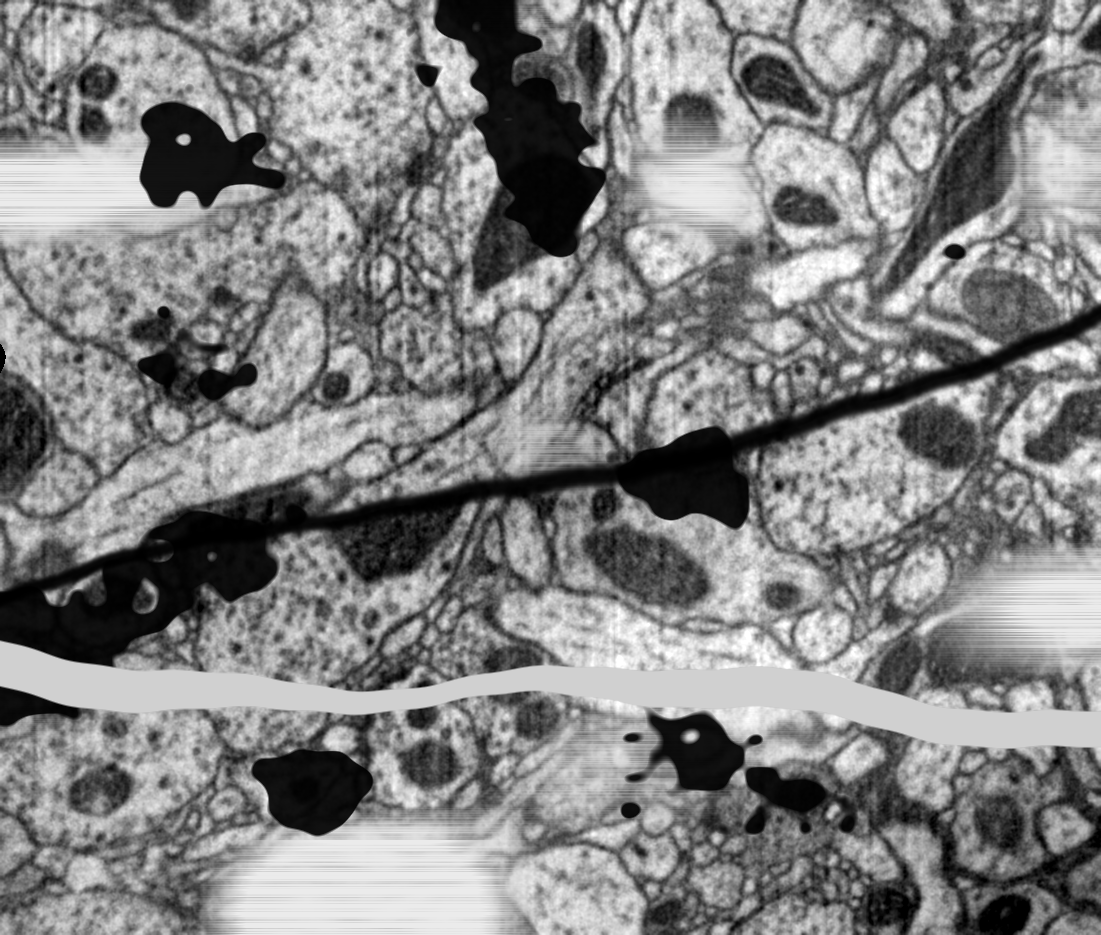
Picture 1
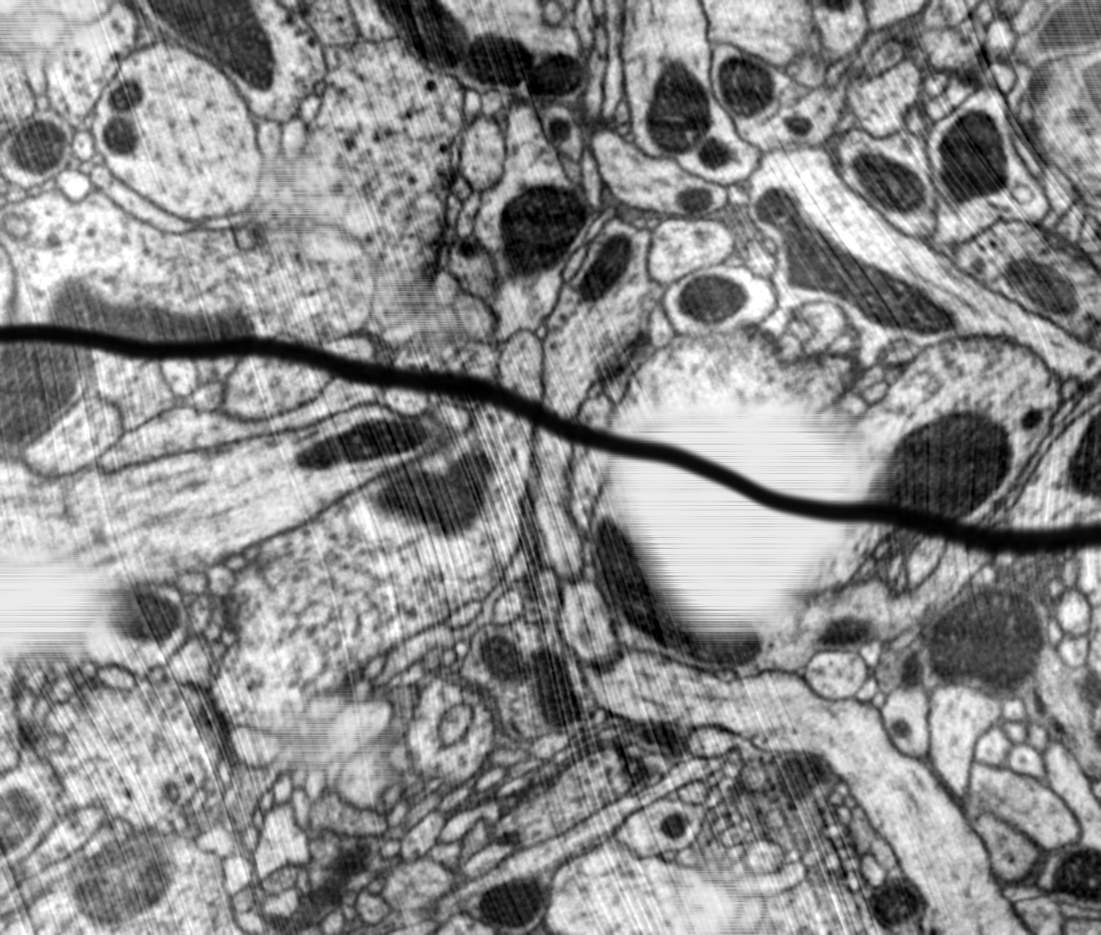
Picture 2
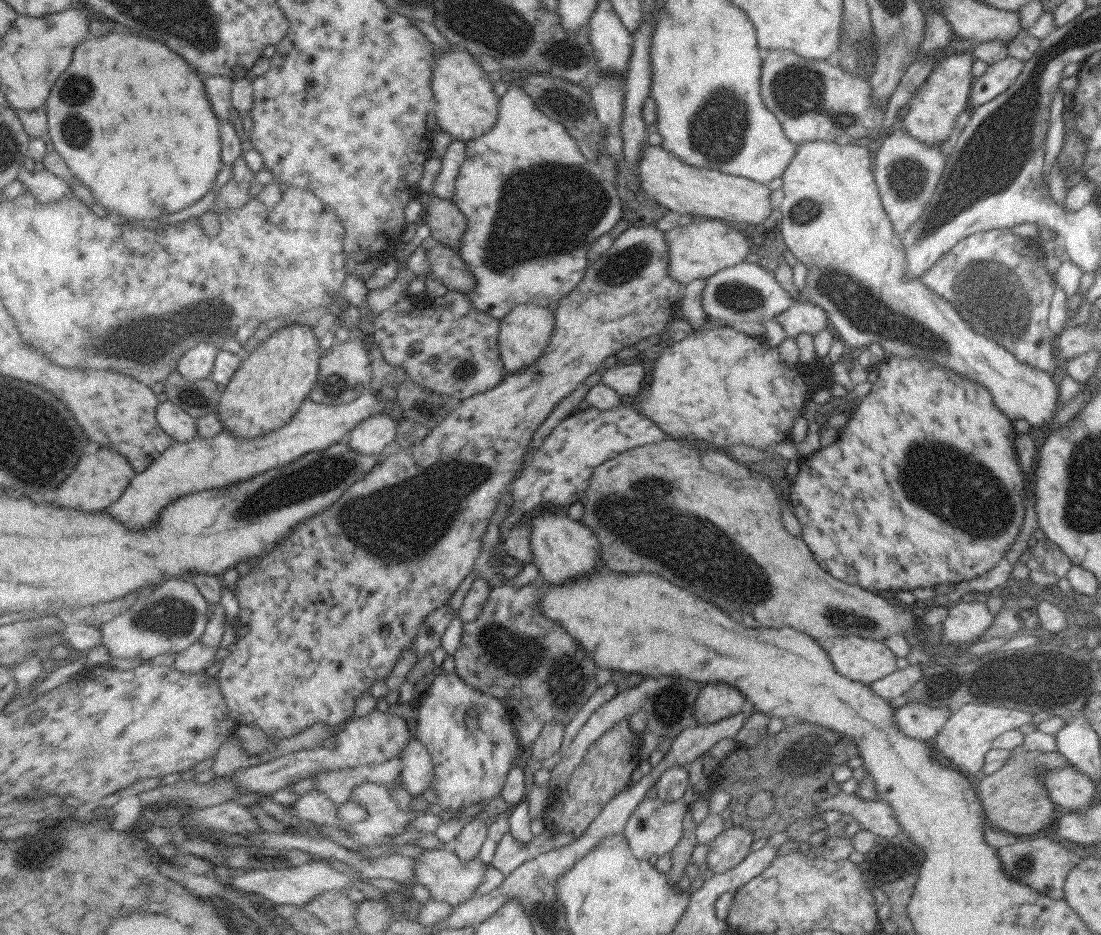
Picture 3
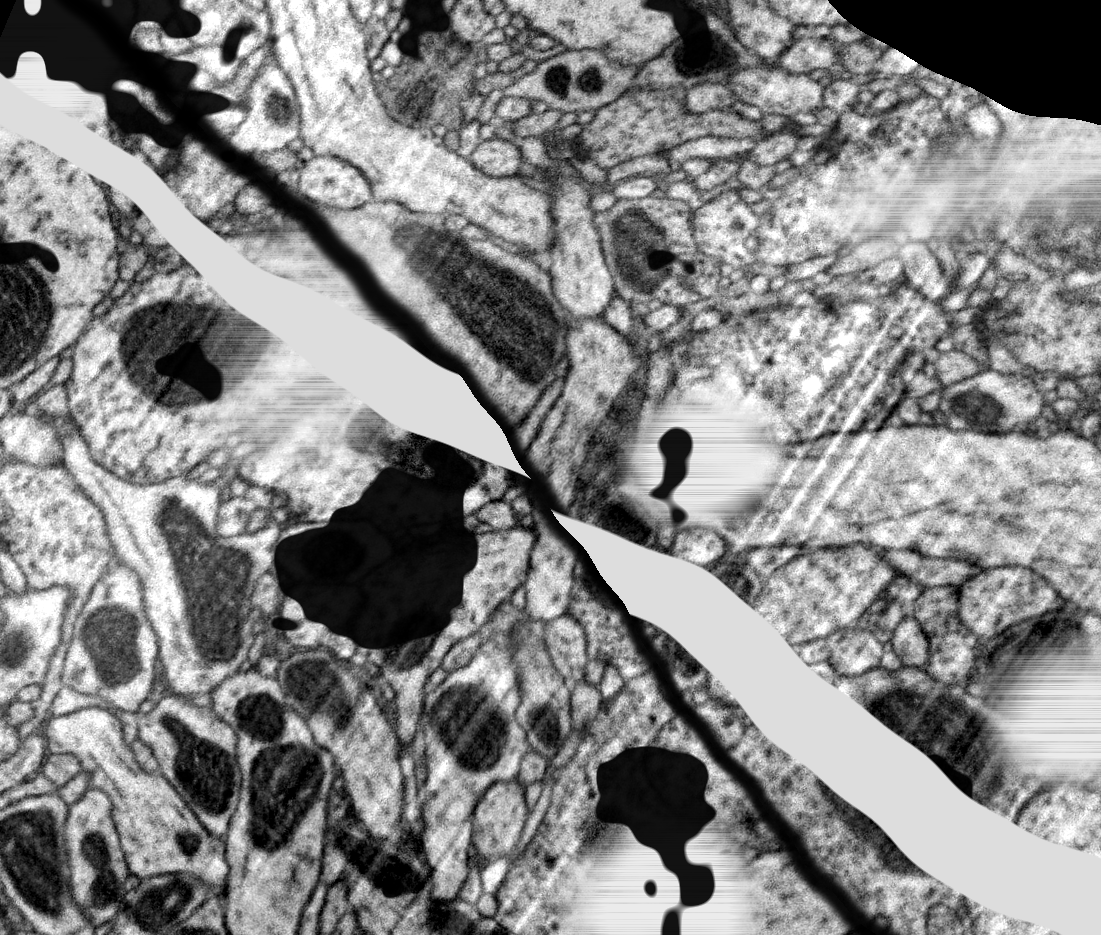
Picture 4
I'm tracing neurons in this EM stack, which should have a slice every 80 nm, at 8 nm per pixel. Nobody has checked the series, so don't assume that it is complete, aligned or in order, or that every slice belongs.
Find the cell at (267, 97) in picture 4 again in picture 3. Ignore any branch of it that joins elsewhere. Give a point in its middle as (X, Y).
(922, 722)

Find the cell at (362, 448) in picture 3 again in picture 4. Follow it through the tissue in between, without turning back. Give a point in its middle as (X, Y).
(693, 546)

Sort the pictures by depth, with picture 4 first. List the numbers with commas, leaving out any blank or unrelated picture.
4, 2, 3, 1

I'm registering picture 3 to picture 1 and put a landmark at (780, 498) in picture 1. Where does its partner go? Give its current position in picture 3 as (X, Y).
(817, 520)

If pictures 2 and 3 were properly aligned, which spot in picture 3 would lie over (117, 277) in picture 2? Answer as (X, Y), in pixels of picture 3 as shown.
(91, 283)

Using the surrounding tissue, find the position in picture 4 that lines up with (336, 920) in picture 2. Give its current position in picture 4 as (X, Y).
(898, 103)

